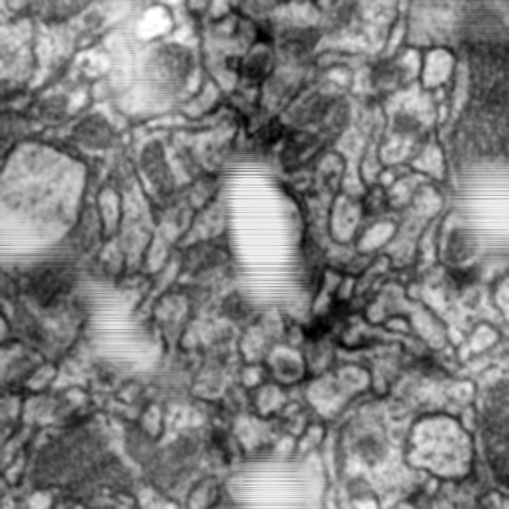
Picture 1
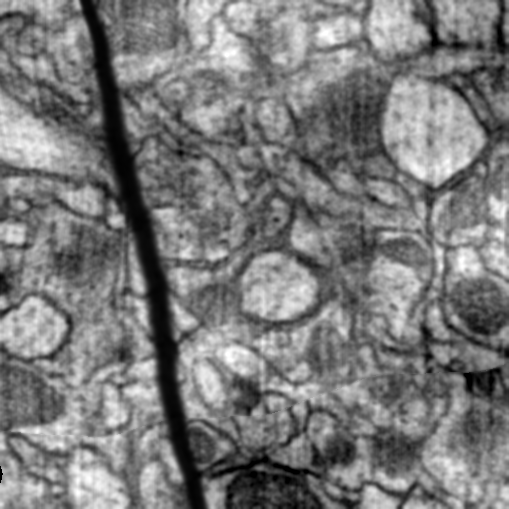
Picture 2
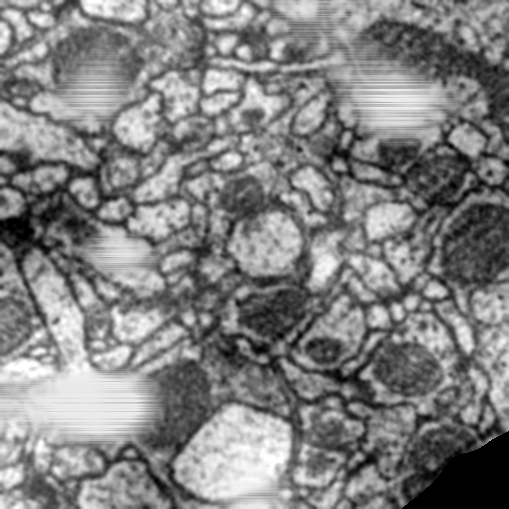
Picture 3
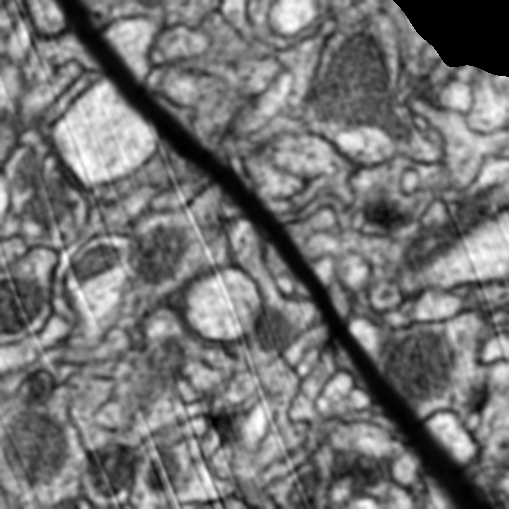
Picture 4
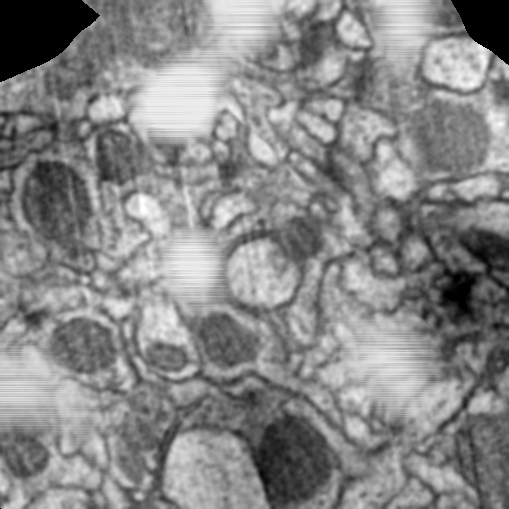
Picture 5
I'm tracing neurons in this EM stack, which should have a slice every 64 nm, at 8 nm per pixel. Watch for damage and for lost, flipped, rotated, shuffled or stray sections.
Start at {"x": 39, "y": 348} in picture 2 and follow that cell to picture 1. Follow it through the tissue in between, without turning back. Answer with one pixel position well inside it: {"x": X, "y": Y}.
{"x": 439, "y": 444}

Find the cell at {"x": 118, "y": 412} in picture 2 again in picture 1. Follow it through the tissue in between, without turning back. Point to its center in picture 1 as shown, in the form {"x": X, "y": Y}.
{"x": 485, "y": 337}

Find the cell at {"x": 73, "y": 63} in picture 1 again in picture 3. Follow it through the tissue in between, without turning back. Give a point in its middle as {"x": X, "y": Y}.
{"x": 358, "y": 458}

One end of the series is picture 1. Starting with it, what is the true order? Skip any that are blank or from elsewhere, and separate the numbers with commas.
1, 2, 4, 5, 3

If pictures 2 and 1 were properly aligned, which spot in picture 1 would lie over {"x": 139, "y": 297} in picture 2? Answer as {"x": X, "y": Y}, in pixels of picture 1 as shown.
{"x": 371, "y": 374}

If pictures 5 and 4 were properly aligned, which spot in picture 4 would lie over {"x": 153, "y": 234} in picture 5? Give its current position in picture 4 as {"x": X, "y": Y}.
{"x": 119, "y": 383}

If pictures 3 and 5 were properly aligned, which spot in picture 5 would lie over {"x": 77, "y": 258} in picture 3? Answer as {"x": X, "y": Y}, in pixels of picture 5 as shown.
{"x": 431, "y": 355}

